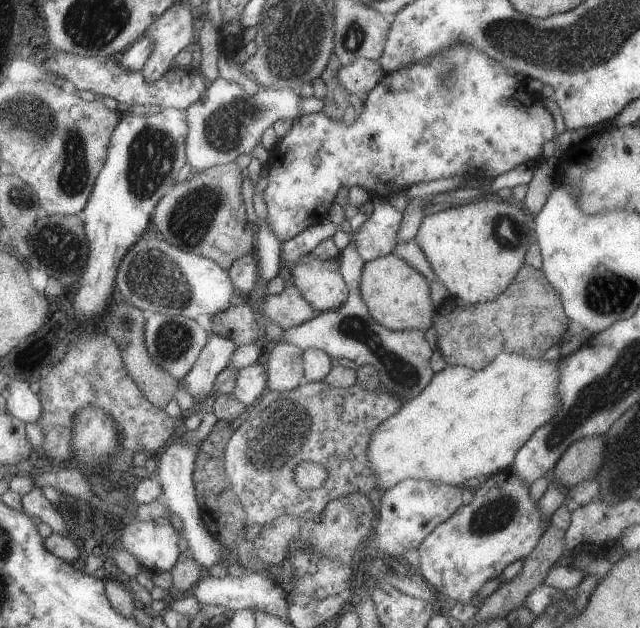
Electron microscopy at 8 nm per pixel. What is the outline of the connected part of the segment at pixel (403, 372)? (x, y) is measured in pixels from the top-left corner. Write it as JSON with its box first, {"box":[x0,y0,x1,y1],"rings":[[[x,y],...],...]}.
{"box":[278,228,433,403],"rings":[[[358,228],[352,233],[351,241],[340,251],[340,276],[348,290],[344,304],[333,311],[316,312],[316,314],[298,326],[284,329],[282,336],[278,336],[278,343],[288,343],[306,350],[320,349],[326,352],[332,360],[346,358],[356,366],[370,364],[378,372],[381,388],[388,390],[402,403],[418,396],[430,382],[433,370],[430,368],[431,350],[424,338],[422,330],[388,330],[382,324],[374,322],[365,302],[360,298],[360,275],[365,263],[354,246],[354,236]]]}

